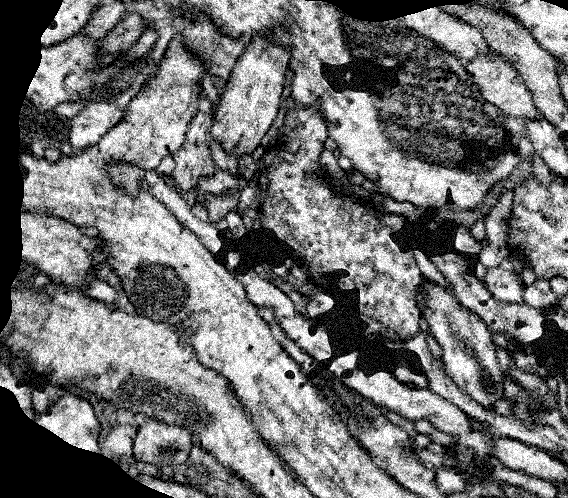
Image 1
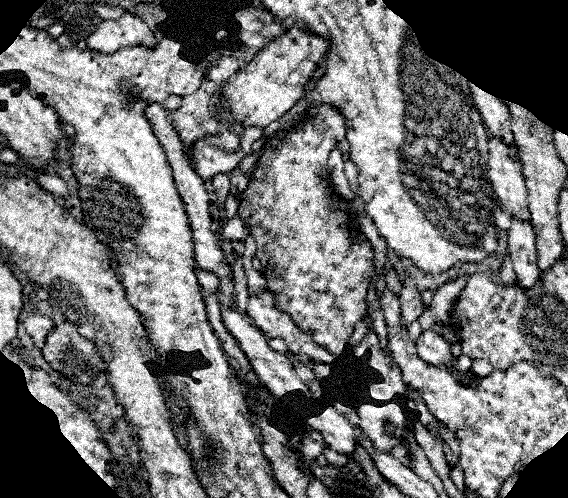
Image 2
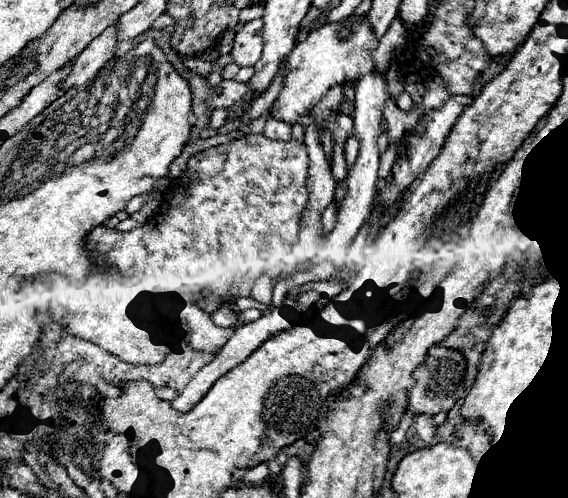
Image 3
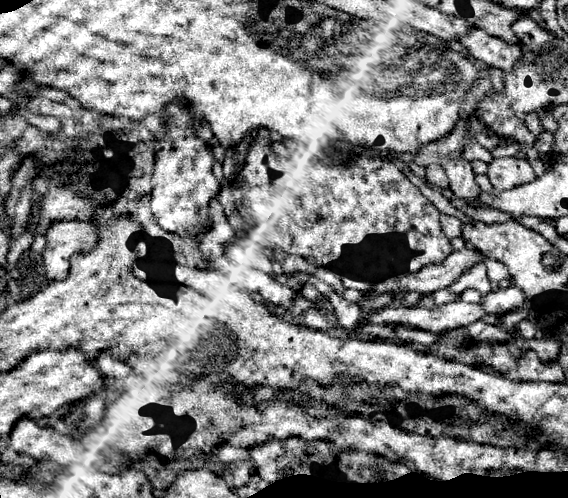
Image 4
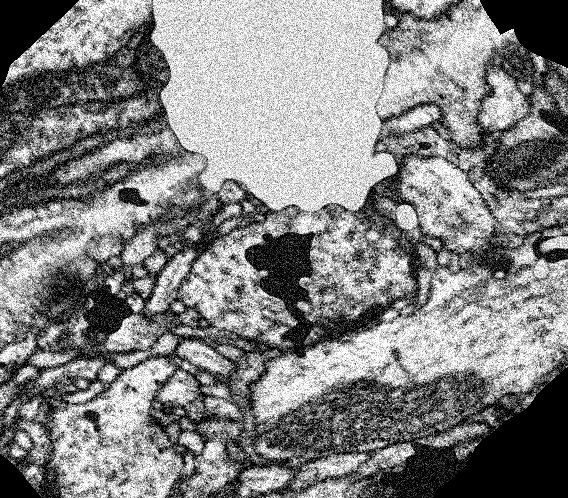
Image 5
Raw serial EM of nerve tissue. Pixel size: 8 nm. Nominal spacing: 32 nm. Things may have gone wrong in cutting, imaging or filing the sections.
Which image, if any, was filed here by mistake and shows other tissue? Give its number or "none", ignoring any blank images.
none

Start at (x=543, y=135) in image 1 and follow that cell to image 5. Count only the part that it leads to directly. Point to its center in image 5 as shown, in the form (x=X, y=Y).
(x=254, y=481)

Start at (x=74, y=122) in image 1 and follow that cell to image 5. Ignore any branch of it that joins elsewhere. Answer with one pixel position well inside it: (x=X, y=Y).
(x=509, y=105)

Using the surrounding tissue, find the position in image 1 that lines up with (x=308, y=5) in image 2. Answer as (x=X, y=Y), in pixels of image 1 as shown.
(x=256, y=21)

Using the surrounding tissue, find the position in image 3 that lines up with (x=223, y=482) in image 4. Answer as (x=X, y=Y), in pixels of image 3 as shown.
(x=420, y=452)

